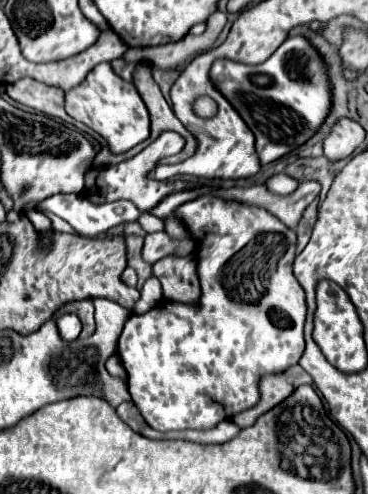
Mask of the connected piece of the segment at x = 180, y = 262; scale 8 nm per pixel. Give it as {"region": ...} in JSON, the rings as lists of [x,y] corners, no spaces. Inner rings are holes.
{"region":[[[193,255],[161,259],[159,269],[153,269],[153,275],[161,281],[163,299],[171,302],[183,301],[189,305],[199,303],[201,289]]]}

